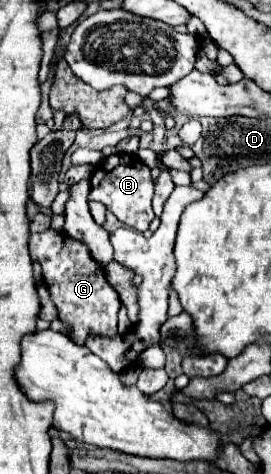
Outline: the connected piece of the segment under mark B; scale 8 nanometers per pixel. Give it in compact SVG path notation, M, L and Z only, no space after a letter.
M133 157L133 161L129 165L117 165L111 171L107 171L103 167L95 169L95 173L91 177L91 193L89 193L87 201L103 203L123 225L127 225L139 233L145 233L155 217L155 213L151 209L151 197L153 197L153 179L151 179L149 167L145 163L141 163L137 157Z

